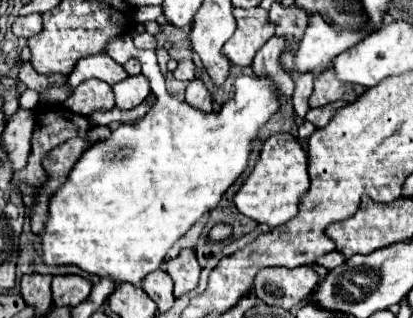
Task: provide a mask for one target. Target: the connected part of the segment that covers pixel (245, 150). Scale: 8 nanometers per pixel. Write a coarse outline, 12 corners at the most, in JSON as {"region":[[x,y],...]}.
{"region":[[158,87],[50,199],[44,263],[140,283],[282,107]]}

